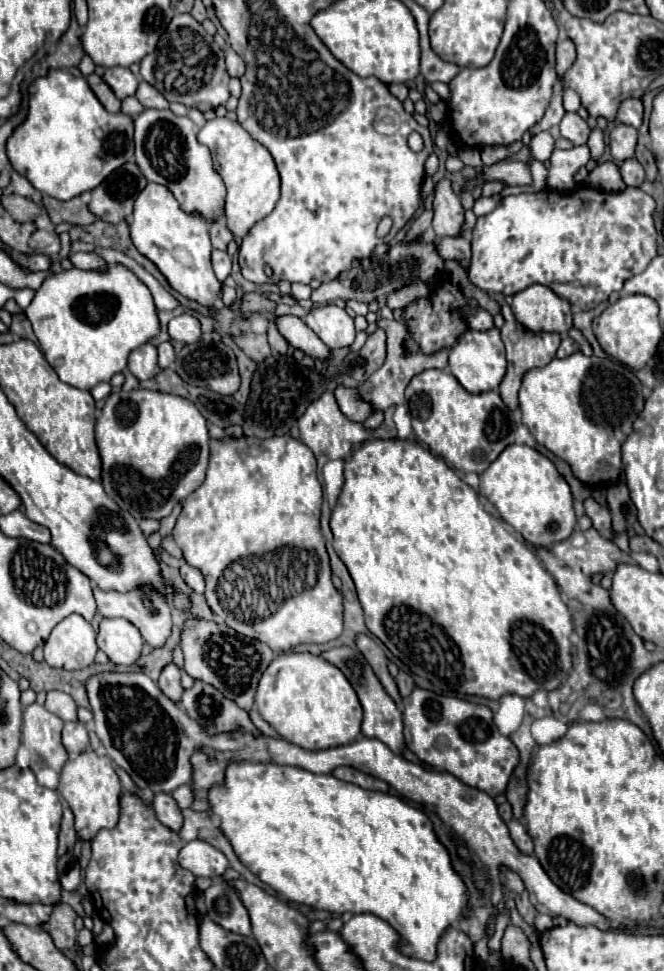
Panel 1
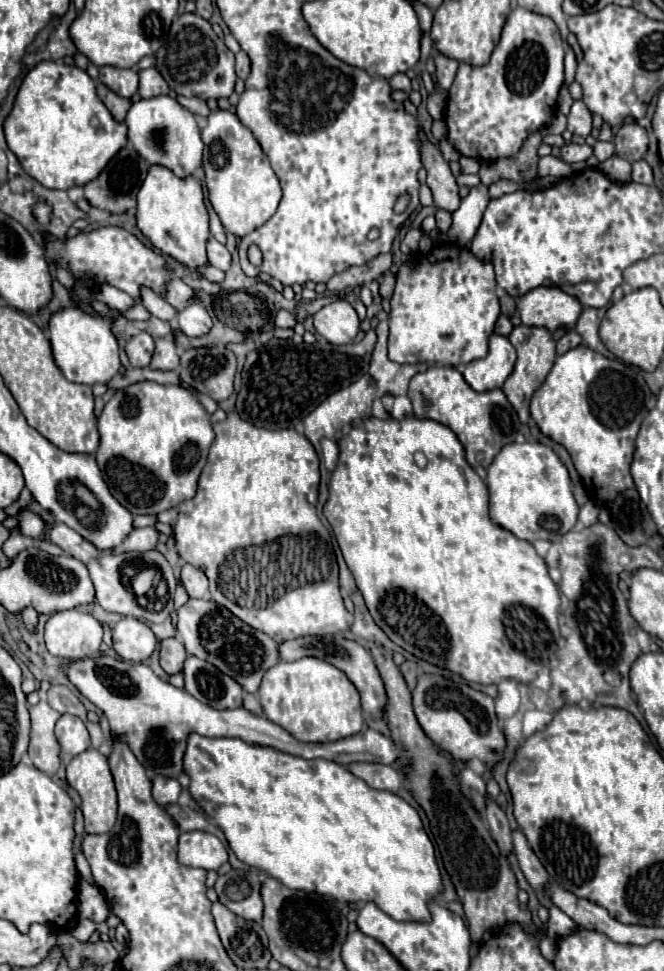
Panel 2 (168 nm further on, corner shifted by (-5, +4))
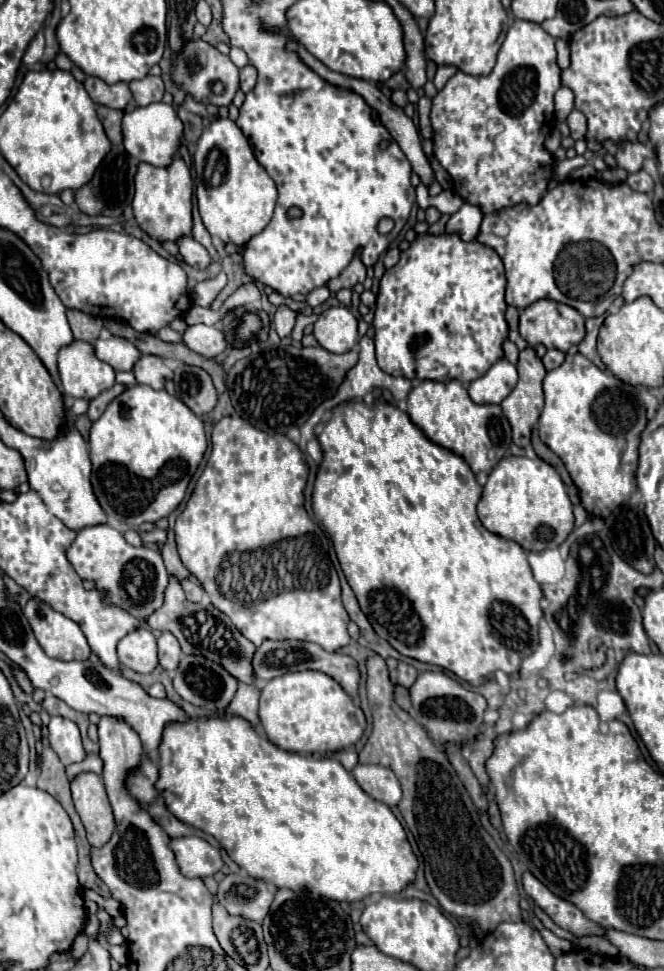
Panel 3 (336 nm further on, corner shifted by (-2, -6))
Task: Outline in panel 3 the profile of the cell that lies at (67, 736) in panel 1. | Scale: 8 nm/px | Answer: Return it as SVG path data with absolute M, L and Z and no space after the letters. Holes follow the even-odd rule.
M53 716L49 722L49 742L51 748L57 752L61 762L73 764L81 762L85 758L85 750L81 744L79 728L75 722L63 718L63 716Z

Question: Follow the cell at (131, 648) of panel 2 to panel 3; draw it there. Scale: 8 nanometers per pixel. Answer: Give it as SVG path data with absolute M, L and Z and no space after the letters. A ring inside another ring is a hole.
M137 628L135 632L127 634L119 642L117 652L119 652L119 660L123 666L141 674L149 674L159 666L157 642L151 630Z

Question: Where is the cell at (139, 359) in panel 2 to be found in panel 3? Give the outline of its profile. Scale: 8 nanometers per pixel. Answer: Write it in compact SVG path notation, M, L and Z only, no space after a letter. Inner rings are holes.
M109 338L109 340L95 340L93 352L99 360L107 362L113 370L131 370L135 360L141 356L141 352L125 338Z

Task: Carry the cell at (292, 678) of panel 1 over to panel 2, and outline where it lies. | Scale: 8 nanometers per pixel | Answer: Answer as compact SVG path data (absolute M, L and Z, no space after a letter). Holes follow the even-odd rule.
M312 656L294 662L280 660L272 666L262 678L258 698L268 720L288 730L300 742L334 742L356 734L364 722L356 686L342 670Z

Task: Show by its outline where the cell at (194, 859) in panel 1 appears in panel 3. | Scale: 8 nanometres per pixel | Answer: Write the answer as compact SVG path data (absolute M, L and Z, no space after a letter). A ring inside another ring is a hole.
M199 836L171 838L169 848L173 850L177 864L187 878L213 876L223 868L223 860L217 848Z

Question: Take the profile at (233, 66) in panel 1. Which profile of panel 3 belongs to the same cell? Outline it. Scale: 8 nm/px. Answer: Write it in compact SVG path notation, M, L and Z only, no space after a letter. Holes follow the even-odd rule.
M249 64L247 68L241 70L241 90L249 92L249 90L253 90L255 84L257 84L257 70L255 70L255 66Z

